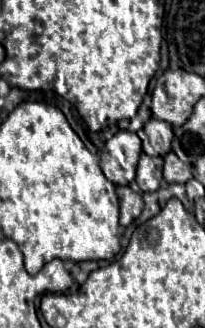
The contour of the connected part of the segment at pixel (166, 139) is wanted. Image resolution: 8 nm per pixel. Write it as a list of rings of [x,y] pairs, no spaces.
[[[149,119],[143,125],[143,131],[147,133],[149,143],[142,146],[142,150],[149,156],[164,156],[171,151],[173,141],[173,129],[165,121]]]

